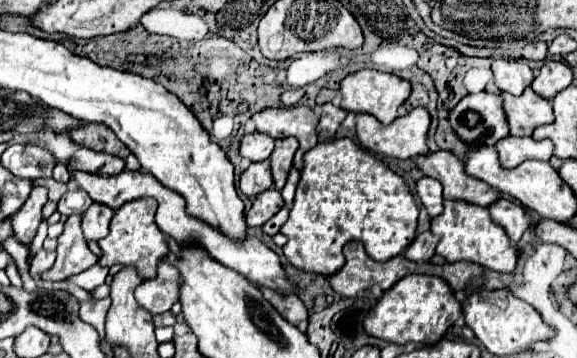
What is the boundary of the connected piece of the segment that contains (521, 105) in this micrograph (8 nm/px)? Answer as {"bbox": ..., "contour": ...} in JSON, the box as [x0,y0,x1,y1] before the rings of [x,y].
{"bbox":[502,87,554,137],"contour":[[[530,87],[520,97],[502,93],[502,99],[504,99],[506,115],[508,115],[510,135],[514,137],[532,135],[536,127],[554,121],[552,103],[548,99],[538,97]]]}

